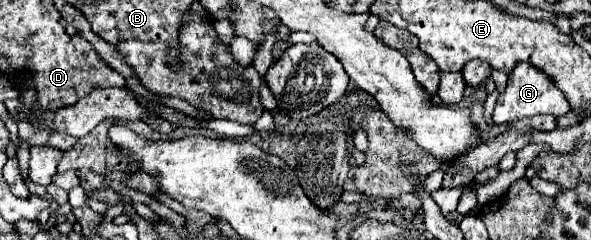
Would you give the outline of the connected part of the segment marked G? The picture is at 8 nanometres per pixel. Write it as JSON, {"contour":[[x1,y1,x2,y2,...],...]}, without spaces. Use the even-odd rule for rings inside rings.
{"contour":[[520,62,514,68,514,72,508,76,506,90,498,96,492,120,494,124,508,124,508,122,516,122,520,118,538,116,538,114,552,114,560,118,560,116,566,116,570,110,572,106,568,104,566,96,560,94,560,90,550,82,550,78,544,76,544,72,534,70,534,66,528,66,526,62]]}

